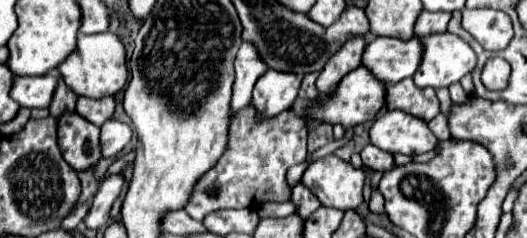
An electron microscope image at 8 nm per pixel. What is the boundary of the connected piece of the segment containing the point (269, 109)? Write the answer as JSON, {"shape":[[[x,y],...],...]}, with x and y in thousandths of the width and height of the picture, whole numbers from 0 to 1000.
{"shape":[[[507,294],[480,370],[480,437],[499,487],[526,487],[564,412],[571,319],[560,303]]]}

